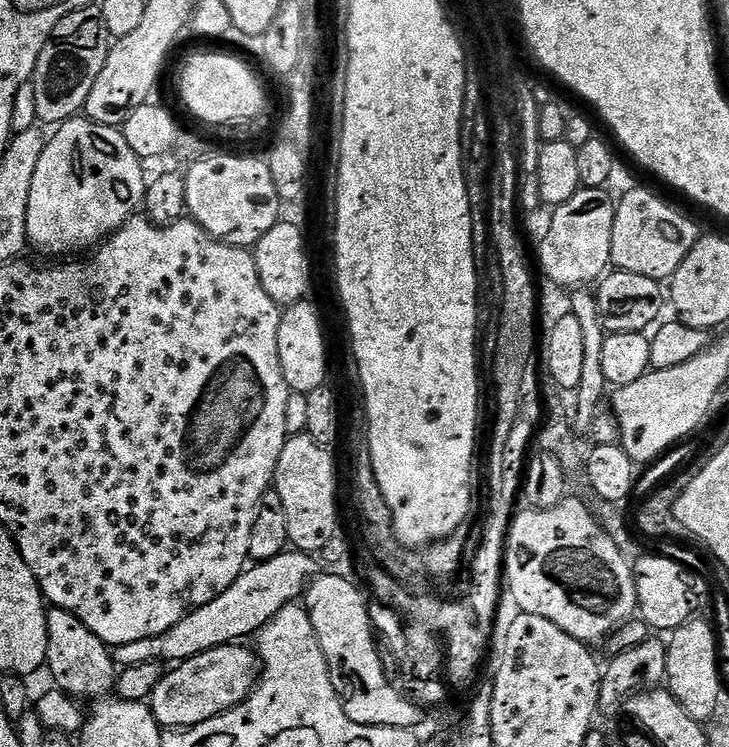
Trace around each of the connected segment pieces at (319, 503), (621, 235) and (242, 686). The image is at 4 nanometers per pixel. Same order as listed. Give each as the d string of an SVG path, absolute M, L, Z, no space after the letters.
M310 435L289 436L284 444L282 454L278 458L274 490L282 498L282 510L286 510L286 530L288 543L297 552L320 554L337 539L336 532L336 464L325 445L314 442Z
M629 187L628 192L619 197L614 214L614 238L612 239L612 264L619 271L630 274L646 274L661 282L671 281L672 275L682 266L686 254L696 245L698 231L676 208L671 208L660 196L655 196L648 188Z
M243 643L223 644L188 660L179 661L154 686L150 707L164 730L187 730L237 708L251 694L258 679L258 656Z

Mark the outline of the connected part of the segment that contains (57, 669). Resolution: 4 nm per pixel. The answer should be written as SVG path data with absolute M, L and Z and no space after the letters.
M48 608L48 659L46 672L52 675L57 689L75 696L81 701L100 700L107 692L115 689L118 675L118 665L108 645L100 641L97 636L90 634L74 614L61 608Z

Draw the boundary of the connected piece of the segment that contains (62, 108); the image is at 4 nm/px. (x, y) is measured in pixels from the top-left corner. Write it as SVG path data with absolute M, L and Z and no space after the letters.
M99 7L79 8L66 18L62 18L62 22L58 22L58 26L54 26L52 36L46 42L46 46L38 58L30 81L34 86L34 99L38 109L38 121L41 125L59 126L64 121L79 117L83 113L86 98L90 98L90 90L94 90L94 82L98 82L98 74L102 74L102 70L106 66L109 47L110 37L104 20L100 17Z

